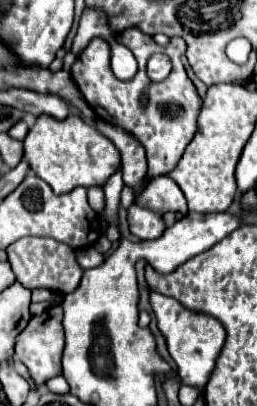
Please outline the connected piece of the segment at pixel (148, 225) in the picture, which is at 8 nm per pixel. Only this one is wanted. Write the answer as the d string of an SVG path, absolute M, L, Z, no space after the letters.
M131 204L127 220L129 220L129 230L141 240L159 238L159 234L165 230L165 224L159 214L155 212L151 214L147 208L139 208L137 204Z

